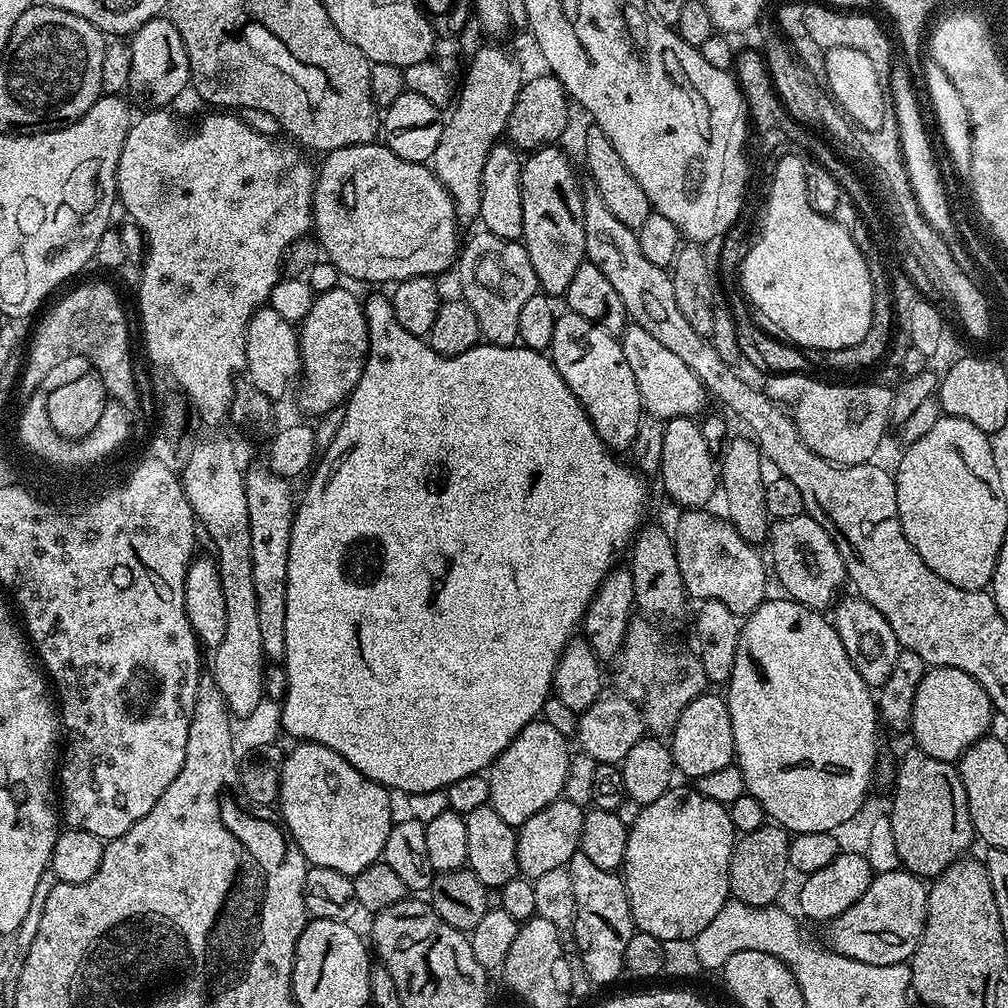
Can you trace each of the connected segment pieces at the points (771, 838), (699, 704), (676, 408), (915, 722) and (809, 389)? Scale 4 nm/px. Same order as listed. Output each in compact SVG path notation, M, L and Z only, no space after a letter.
M775 822L765 823L764 827L753 832L743 833L732 850L728 886L731 895L743 904L755 908L766 908L777 903L776 895L784 888L784 875L790 872L788 845L790 836Z
M711 694L694 698L694 702L690 702L686 710L682 710L678 722L671 730L670 747L675 771L689 778L711 774L713 770L722 770L733 763L736 751L727 699L723 695L711 696Z
M629 323L619 341L626 354L626 362L630 362L634 382L638 382L640 402L647 415L656 416L659 420L667 422L679 416L696 418L705 411L704 383L697 378L694 370L690 370L690 366L686 366L686 362L682 362L682 358L678 358L666 346L662 346L658 338L652 337L647 330L642 330L642 326Z
M932 666L925 671L922 682L918 682L918 692L914 694L910 736L916 739L913 740L915 747L930 754L930 758L956 762L975 740L989 735L992 716L994 709L986 690L982 690L970 674Z
M772 374L762 384L763 392L772 400L783 404L796 424L802 442L814 454L826 458L832 464L847 466L849 464L867 464L880 448L884 440L884 431L890 425L892 415L893 389L883 388L880 384L860 384L851 388L848 384L823 384L820 380L811 380L808 374Z

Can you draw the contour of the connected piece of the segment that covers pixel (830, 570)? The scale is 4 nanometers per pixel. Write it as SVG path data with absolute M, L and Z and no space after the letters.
M801 514L776 520L771 525L766 544L772 547L770 568L775 583L777 580L784 587L783 595L787 599L797 600L813 610L824 610L828 603L831 605L841 595L840 587L846 584L844 559L830 534L826 534L812 516Z

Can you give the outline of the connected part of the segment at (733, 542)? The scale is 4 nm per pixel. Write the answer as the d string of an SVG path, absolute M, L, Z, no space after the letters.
M684 510L679 513L680 521L674 528L674 543L676 545L676 557L678 558L678 570L682 570L682 582L686 586L689 597L693 601L717 600L730 606L734 614L741 618L747 618L759 604L764 603L768 592L768 580L770 584L770 572L766 567L766 560L759 556L757 549L747 544L734 530L734 526L727 519L711 516L708 510Z

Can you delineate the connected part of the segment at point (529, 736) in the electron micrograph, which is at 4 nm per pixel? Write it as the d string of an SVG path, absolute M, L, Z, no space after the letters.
M544 718L531 720L518 735L502 750L502 754L497 760L493 760L487 769L488 785L490 794L488 804L502 818L502 822L519 826L525 824L538 810L550 806L555 800L561 799L564 783L566 782L566 770L570 759L568 744L564 741L564 736L552 724L547 724Z

